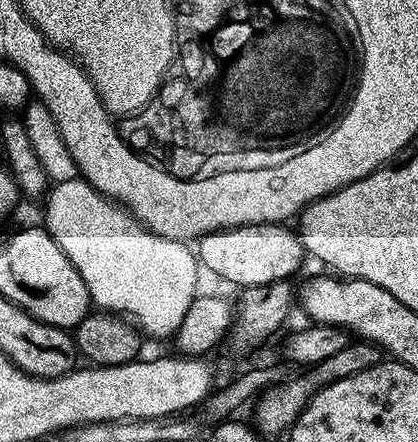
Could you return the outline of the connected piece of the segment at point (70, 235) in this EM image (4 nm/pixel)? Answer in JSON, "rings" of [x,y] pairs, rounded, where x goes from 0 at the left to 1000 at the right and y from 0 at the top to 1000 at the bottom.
{"rings":[[[182,400],[148,414],[127,414],[108,455],[103,511],[151,563],[151,572],[160,572],[179,609],[189,609],[213,656],[215,679],[234,697],[316,717],[349,760],[368,758],[376,767],[421,760],[447,699],[476,658],[476,588],[469,575],[455,561],[450,568],[443,561],[450,557],[435,543],[400,541],[361,527],[287,459],[227,430],[206,405]]]}

